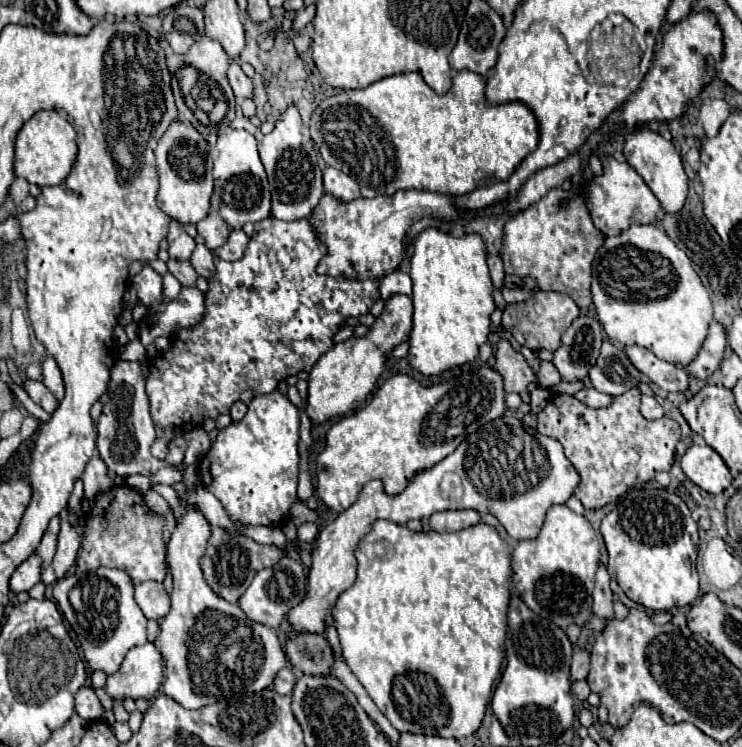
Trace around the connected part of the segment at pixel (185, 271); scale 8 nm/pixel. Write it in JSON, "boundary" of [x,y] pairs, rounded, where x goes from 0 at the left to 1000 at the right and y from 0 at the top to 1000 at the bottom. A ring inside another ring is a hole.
{"boundary":[[[226,347],[226,363],[245,379],[245,382],[261,382],[264,379],[264,363],[256,355],[256,349],[240,349],[240,347]]]}

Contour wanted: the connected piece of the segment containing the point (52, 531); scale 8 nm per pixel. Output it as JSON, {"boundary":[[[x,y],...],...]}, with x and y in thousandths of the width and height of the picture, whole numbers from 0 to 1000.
{"boundary":[[[70,692],[67,703],[57,719],[57,727],[51,730],[49,740],[57,746],[57,759],[65,759],[73,748],[73,738],[75,738],[75,719],[81,711],[81,692]]]}

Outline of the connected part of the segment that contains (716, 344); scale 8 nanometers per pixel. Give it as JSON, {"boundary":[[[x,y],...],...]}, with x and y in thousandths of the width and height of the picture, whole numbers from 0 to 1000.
{"boundary":[[[960,430],[957,440],[954,440],[954,451],[949,454],[949,459],[943,465],[943,473],[933,481],[933,486],[927,486],[922,491],[922,497],[943,510],[951,510],[970,491],[976,470],[978,470],[976,438],[965,430]]]}

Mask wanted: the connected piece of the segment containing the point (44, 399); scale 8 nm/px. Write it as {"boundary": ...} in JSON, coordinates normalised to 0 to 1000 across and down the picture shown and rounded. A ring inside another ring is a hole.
{"boundary":[[[32,507],[30,510],[32,523],[40,529],[40,534],[54,542],[57,548],[62,548],[65,553],[73,550],[73,545],[78,542],[78,537],[73,534],[73,529],[67,529],[67,523],[62,523],[62,518],[54,510],[43,510],[43,507]]]}

